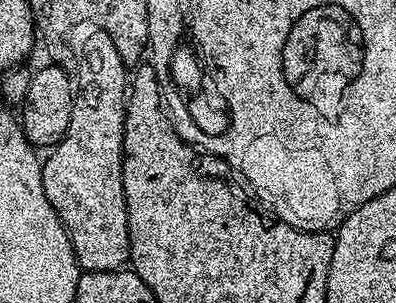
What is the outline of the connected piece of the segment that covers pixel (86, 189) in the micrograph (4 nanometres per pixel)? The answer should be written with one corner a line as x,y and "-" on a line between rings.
94,30
86,36
86,43
83,46
81,43
80,57
76,62
78,78
76,74
74,111
68,124
68,132
47,153
50,155
45,155
42,164
44,196
48,196
48,204
52,204
56,216
60,216
72,240
76,260
83,271
120,270
130,261
128,212
122,183
122,141
126,119
128,66
122,61
122,51
116,48
116,44
105,32

